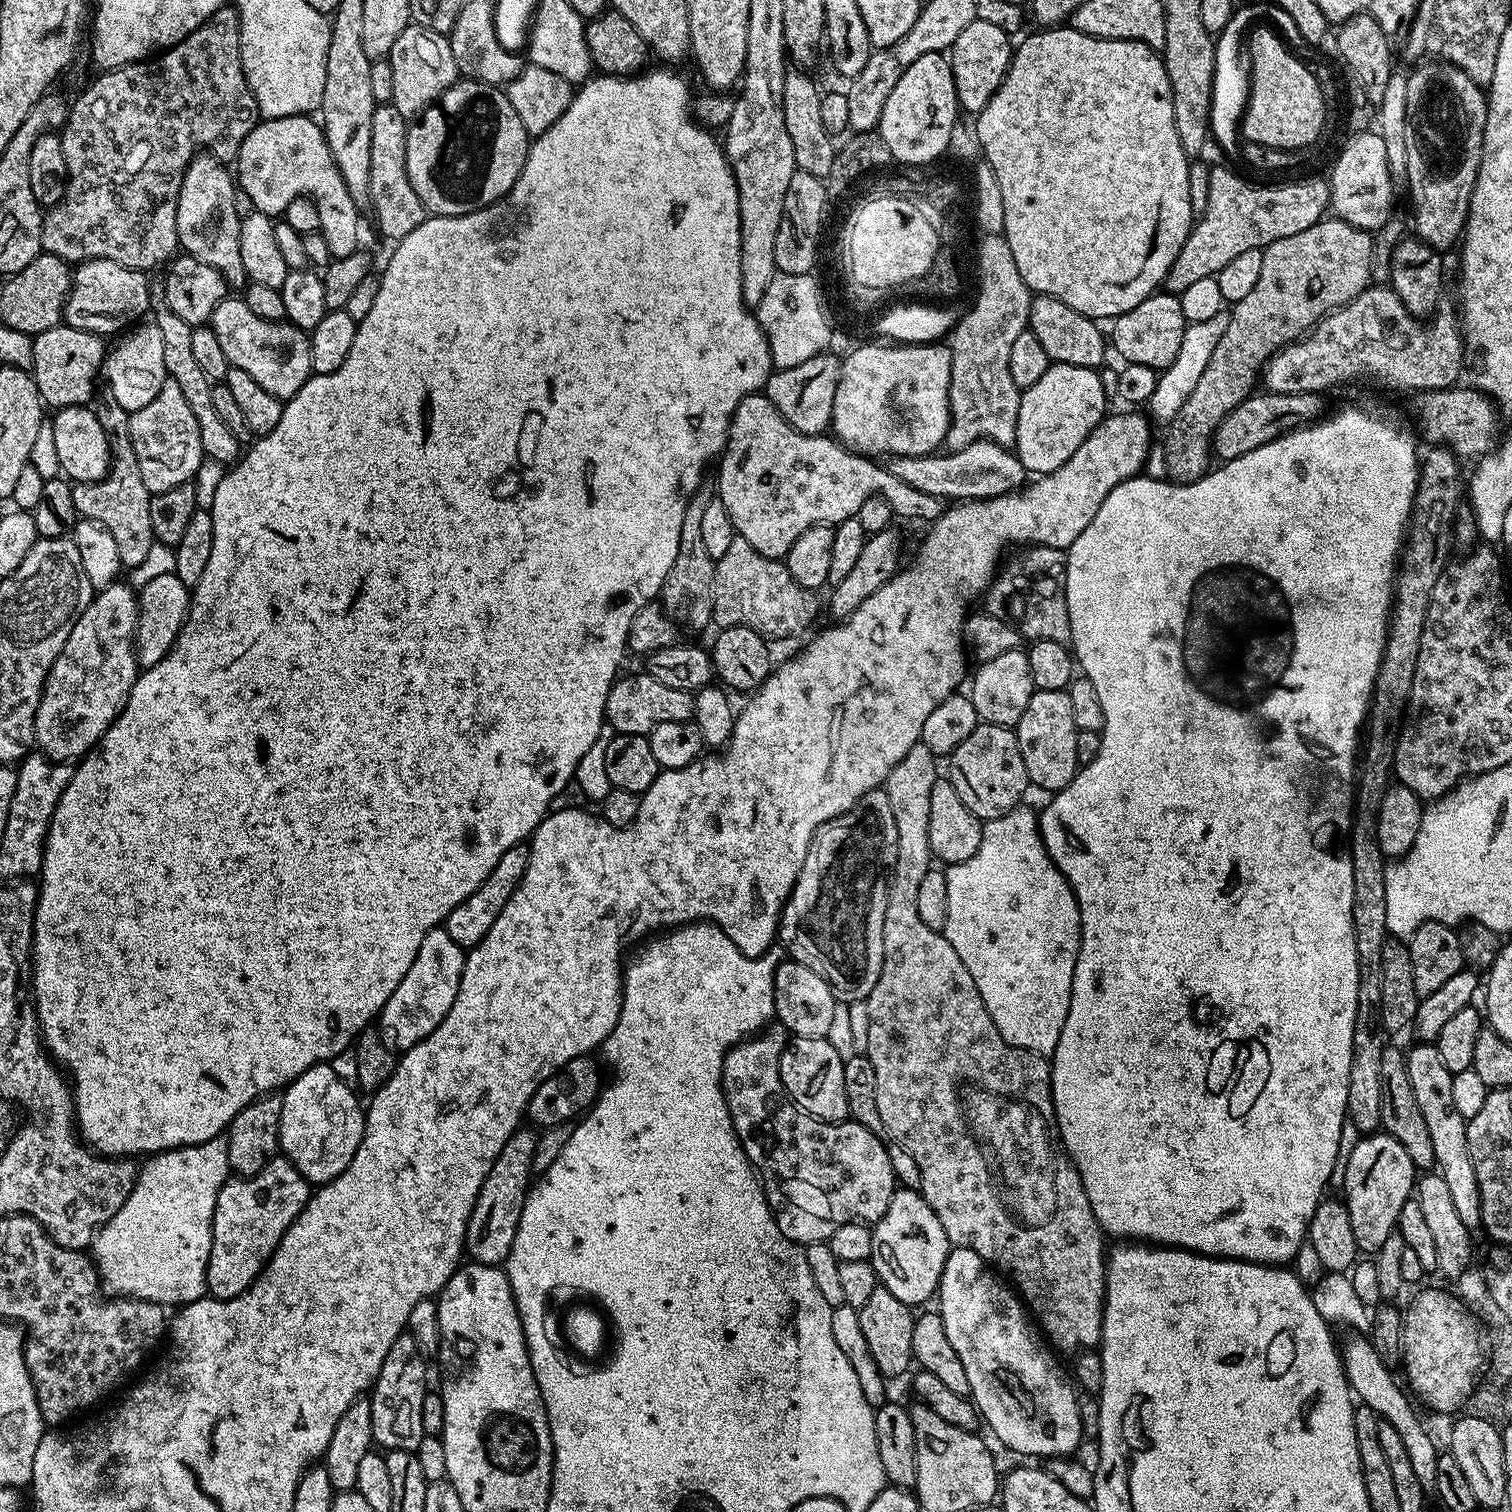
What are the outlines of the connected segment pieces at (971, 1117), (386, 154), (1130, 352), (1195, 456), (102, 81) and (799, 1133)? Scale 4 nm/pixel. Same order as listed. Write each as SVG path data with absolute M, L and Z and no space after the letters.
M915 744L910 746L906 758L902 758L902 762L898 762L898 766L890 770L890 774L882 785L886 798L890 798L890 811L894 813L894 827L898 829L898 854L890 873L886 918L882 922L884 961L882 970L878 974L878 982L874 982L874 990L870 990L867 998L869 1046L866 1054L874 1066L874 1075L878 1081L878 1114L882 1114L882 1122L886 1126L888 1136L895 1143L902 1145L906 1154L914 1158L914 1162L918 1162L918 1170L922 1170L922 1182L918 1191L930 1206L930 1210L934 1210L938 1222L942 1222L942 1230L946 1230L949 1245L974 1250L997 1273L1007 1277L1011 1287L1026 1305L1027 1311L1034 1317L1039 1331L1043 1333L1047 1343L1053 1349L1061 1353L1064 1351L1079 1354L1095 1349L1102 1338L1106 1233L1098 1222L1095 1210L1090 1206L1090 1198L1086 1198L1086 1186L1082 1186L1079 1170L1073 1166L1072 1159L1064 1151L1064 1145L1060 1142L1060 1127L1056 1124L1056 1111L1052 1101L1051 1063L1045 1057L1034 1054L1030 1050L1010 1046L1010 1042L1002 1038L998 1026L994 1026L982 1002L982 994L978 994L978 986L974 986L974 978L970 978L970 970L966 970L962 958L958 958L958 950L950 946L943 932L930 930L930 926L926 926L926 922L922 922L922 917L918 915L918 889L922 877L934 864L934 857L930 850L930 790L934 790L934 782L938 778L936 764L938 764L938 758L925 744Z
M377 104L374 110L372 134L370 138L370 212L376 215L380 232L391 242L399 242L406 234L418 230L426 219L426 209L422 206L422 198L414 194L414 186L410 186L410 174L406 174L406 138L409 121L393 104Z
M1160 290L1138 302L1134 310L1126 310L1126 314L1115 317L1111 324L1110 344L1111 347L1112 344L1116 347L1121 361L1163 370L1178 358L1178 350L1182 346L1182 334L1189 322L1182 314L1179 295Z
M1325 218L1302 230L1302 234L1290 234L1290 238L1278 238L1278 242L1270 242L1262 254L1262 270L1254 290L1246 294L1237 304L1231 305L1228 312L1226 334L1218 346L1214 346L1214 354L1210 354L1210 362L1206 370L1202 370L1202 378L1198 378L1198 386L1194 386L1194 394L1186 398L1182 410L1173 420L1167 421L1168 437L1164 440L1164 468L1173 481L1189 484L1202 478L1214 464L1212 439L1216 428L1234 406L1238 406L1247 396L1253 395L1258 381L1261 379L1264 366L1274 353L1285 348L1294 340L1299 340L1316 327L1319 320L1329 312L1349 304L1358 294L1362 294L1373 283L1372 254L1374 236L1363 228L1350 226L1350 222Z
M225 6L219 8L209 20L204 21L199 28L193 30L184 40L179 40L173 48L159 53L155 58L141 60L139 64L127 64L121 68L104 70L99 75L100 77L76 101L74 99L71 101L68 110L68 121L65 122L62 131L59 133L62 142L62 154L66 154L68 185L62 202L44 212L40 246L43 251L69 262L106 258L107 260L116 260L127 268L137 268L142 273L147 273L148 268L152 267L163 269L178 252L176 238L178 194L190 162L201 150L211 150L219 160L225 162L235 161L240 155L242 142L246 142L246 134L250 134L250 130L254 130L254 126L261 123L262 120L254 94L246 82L246 74L242 70L240 15L237 14L235 7Z
M779 1027L771 1028L767 1029L768 1036L760 1034L755 1038L741 1040L724 1053L722 1082L736 1137L740 1139L740 1147L764 1186L764 1195L768 1198L778 1230L782 1230L787 1240L795 1240L798 1245L807 1246L826 1242L830 1234L838 1230L838 1226L852 1220L875 1226L882 1214L886 1214L886 1206L890 1206L890 1198L898 1187L885 1141L870 1134L870 1130L861 1124L829 1122L803 1112L785 1092L780 1073L780 1059L790 1039L789 1033Z

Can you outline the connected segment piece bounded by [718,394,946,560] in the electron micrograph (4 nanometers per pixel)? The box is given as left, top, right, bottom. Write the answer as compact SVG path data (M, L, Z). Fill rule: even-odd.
M753 394L742 398L742 402L738 402L738 406L732 415L732 421L730 422L728 440L725 442L724 451L718 460L719 464L720 492L718 492L718 498L722 502L722 506L726 506L726 514L730 514L730 522L736 527L737 536L746 538L746 542L750 542L750 546L754 546L754 550L758 550L758 554L766 554L775 560L787 557L794 538L798 538L798 534L802 534L802 530L806 530L815 524L831 524L835 526L843 522L843 520L851 520L856 517L858 510L862 510L862 502L866 502L866 498L870 498L871 496L884 496L886 502L890 502L890 510L892 511L893 517L900 519L901 516L904 520L925 520L925 522L931 522L943 515L946 509L943 499L934 497L932 494L926 494L925 491L918 490L917 487L910 486L909 483L902 481L901 478L892 474L883 463L862 456L858 452L849 451L839 440L833 438L831 435L807 436L798 430L794 430L794 426L790 426L790 422L786 422L786 418L782 418L782 414L778 414L774 402L770 402L767 396L763 394Z

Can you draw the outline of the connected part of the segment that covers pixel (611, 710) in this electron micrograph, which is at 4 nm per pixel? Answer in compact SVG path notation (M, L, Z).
M640 670L637 676L621 675L612 685L606 698L604 711L606 723L618 734L638 734L647 736L661 722L686 722L693 719L695 702L693 693L686 690L674 690L674 686L666 686L658 682L658 678Z

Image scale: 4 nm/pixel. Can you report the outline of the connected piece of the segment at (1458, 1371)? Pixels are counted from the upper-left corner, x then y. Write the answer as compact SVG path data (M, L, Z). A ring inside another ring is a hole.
M1440 1288L1418 1293L1403 1317L1402 1371L1408 1375L1407 1387L1411 1395L1433 1413L1459 1413L1482 1380L1480 1367L1486 1364L1486 1340L1480 1337L1481 1321L1456 1294Z

